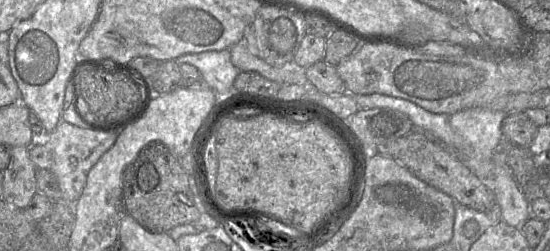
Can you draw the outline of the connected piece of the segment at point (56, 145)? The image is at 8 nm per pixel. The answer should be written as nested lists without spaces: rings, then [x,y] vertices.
[[[61,119],[51,133],[38,139],[43,141],[53,155],[53,163],[50,171],[57,178],[61,198],[77,202],[85,188],[90,169],[112,147],[117,136],[118,133],[80,128]]]

